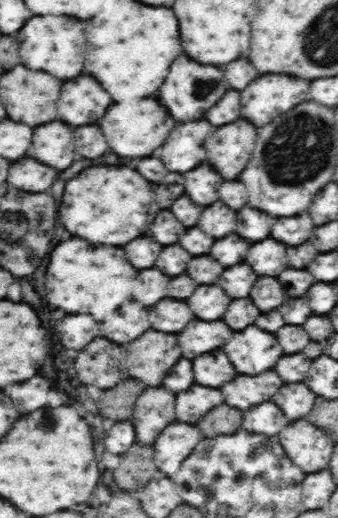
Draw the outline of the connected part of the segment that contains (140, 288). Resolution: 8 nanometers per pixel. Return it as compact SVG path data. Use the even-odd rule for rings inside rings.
M155 268L141 270L137 274L137 280L133 280L133 298L143 302L145 306L157 304L161 298L167 296L167 284L169 278L163 272Z

